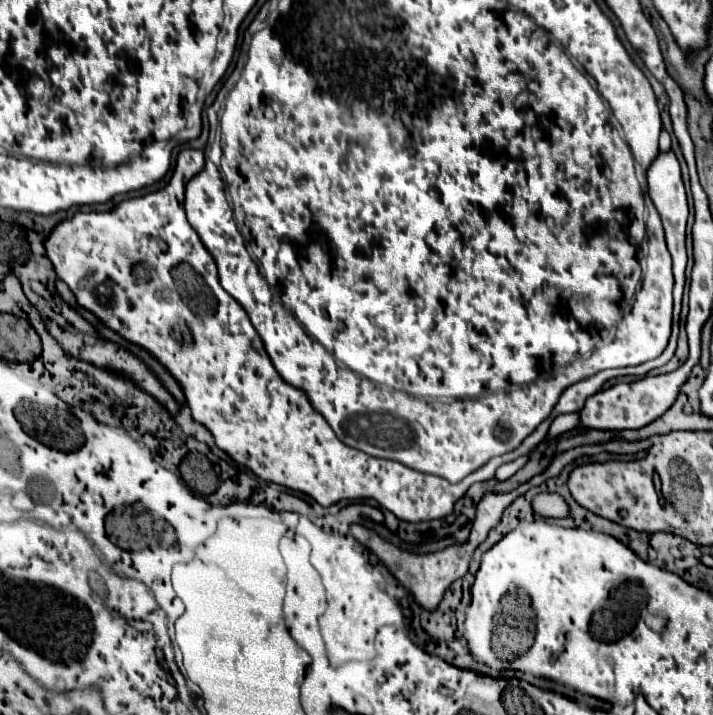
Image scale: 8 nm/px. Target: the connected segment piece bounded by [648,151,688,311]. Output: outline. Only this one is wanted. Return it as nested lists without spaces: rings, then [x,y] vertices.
[[[660,153],[654,161],[654,165],[648,169],[648,193],[650,199],[654,201],[662,225],[664,225],[664,233],[666,233],[666,243],[668,243],[668,251],[672,255],[674,261],[674,309],[680,309],[682,303],[682,291],[684,291],[684,283],[686,283],[686,219],[688,219],[688,201],[686,201],[686,191],[682,185],[682,177],[680,177],[680,165],[678,159],[674,157],[674,153]]]

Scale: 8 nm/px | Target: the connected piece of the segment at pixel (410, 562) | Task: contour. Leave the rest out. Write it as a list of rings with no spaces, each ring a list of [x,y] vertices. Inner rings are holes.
[[[352,525],[350,527],[350,533],[362,543],[366,545],[370,551],[374,551],[380,561],[392,571],[392,575],[416,597],[416,601],[428,609],[428,611],[434,611],[444,595],[444,591],[456,581],[456,579],[462,579],[468,571],[468,541],[462,543],[462,545],[450,545],[442,551],[436,551],[436,553],[426,553],[426,555],[416,555],[416,553],[408,553],[400,547],[396,547],[394,543],[382,539],[376,531],[372,529],[366,529],[362,525]]]

